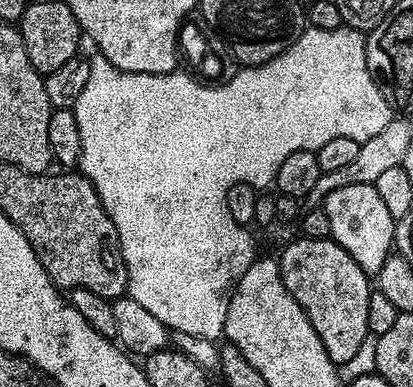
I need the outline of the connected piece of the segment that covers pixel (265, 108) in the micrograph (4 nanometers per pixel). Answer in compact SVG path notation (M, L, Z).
M346 25L332 31L308 26L300 39L292 47L273 57L273 61L256 67L244 66L236 70L235 76L228 83L214 85L208 85L190 74L182 75L182 70L179 69L164 75L129 73L117 69L106 57L98 53L92 54L90 61L89 82L85 84L85 89L81 89L81 97L77 97L73 108L77 117L77 130L81 132L79 167L81 174L97 189L97 197L101 197L101 205L105 205L105 213L109 213L117 229L127 270L127 295L133 301L137 301L137 305L153 313L153 317L157 317L157 321L161 321L161 325L165 325L168 332L185 333L214 341L222 340L225 313L229 309L231 293L235 290L237 281L241 281L245 269L249 269L249 265L257 258L255 243L247 232L250 230L244 224L233 221L233 213L229 213L227 204L229 189L233 189L233 185L238 183L274 184L277 169L281 169L281 164L285 162L285 157L289 157L289 153L316 152L321 145L326 145L333 137L353 137L353 141L364 143L369 141L369 137L377 137L377 133L381 133L381 129L385 129L385 125L389 125L389 121L393 118L391 104L381 93L381 89L375 86L373 77L367 74L367 45L364 32L354 31L352 27Z

